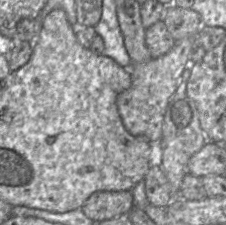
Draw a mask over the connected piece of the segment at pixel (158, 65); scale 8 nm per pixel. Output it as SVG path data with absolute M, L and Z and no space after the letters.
M184 38L168 53L130 67L131 86L117 96L116 104L122 123L131 135L144 137L153 145L160 143L165 110L181 82L184 69L189 66L193 39Z

